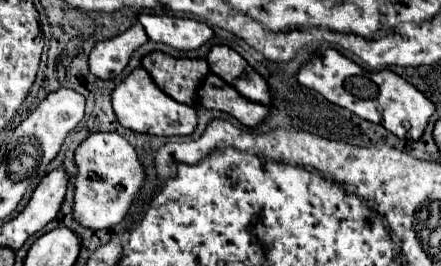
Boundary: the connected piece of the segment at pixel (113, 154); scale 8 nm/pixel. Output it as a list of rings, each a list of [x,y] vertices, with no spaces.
[[[97,132],[75,150],[75,162],[79,166],[73,204],[75,220],[93,230],[113,228],[127,216],[135,196],[147,182],[145,168],[135,148],[117,132]]]

